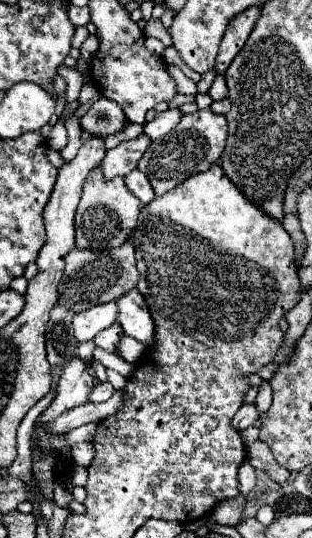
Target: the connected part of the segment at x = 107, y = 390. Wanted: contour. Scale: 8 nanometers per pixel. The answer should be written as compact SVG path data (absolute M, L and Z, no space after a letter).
M98 383L96 387L94 387L94 391L90 393L90 401L94 401L94 403L102 403L102 401L106 401L106 399L110 399L112 395L114 395L114 387L112 387L112 383Z

